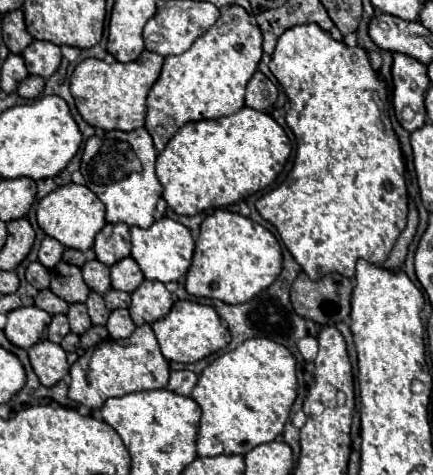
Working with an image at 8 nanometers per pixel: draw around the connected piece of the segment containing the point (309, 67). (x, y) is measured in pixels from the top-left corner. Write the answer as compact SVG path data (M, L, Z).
M305 23L305 25L295 25L295 27L289 27L279 39L277 39L277 45L275 45L275 51L273 51L273 57L269 61L269 69L271 73L277 77L277 81L281 83L283 91L287 93L289 106L286 111L285 120L289 129L295 133L295 139L297 139L297 155L295 155L295 165L291 169L291 173L287 175L287 179L271 189L269 193L265 193L263 197L257 199L257 211L261 213L261 217L269 223L273 223L279 231L280 239L283 239L283 243L287 245L287 249L291 251L291 255L295 257L295 261L303 267L303 271L311 277L311 279L319 279L321 275L329 273L329 271L337 271L349 279L355 277L355 263L357 259L369 259L369 263L383 263L391 249L393 249L393 243L395 239L399 237L399 233L405 229L405 223L407 223L407 203L409 203L409 193L407 193L407 185L405 185L405 163L403 163L403 153L401 153L401 145L397 141L397 135L393 131L393 125L390 121L390 111L387 109L382 110L380 108L381 103L383 107L389 105L389 99L387 99L387 84L381 77L375 73L375 69L371 67L369 63L369 57L367 57L367 51L363 47L347 47L343 41L337 41L333 39L327 31L323 31L317 23Z

